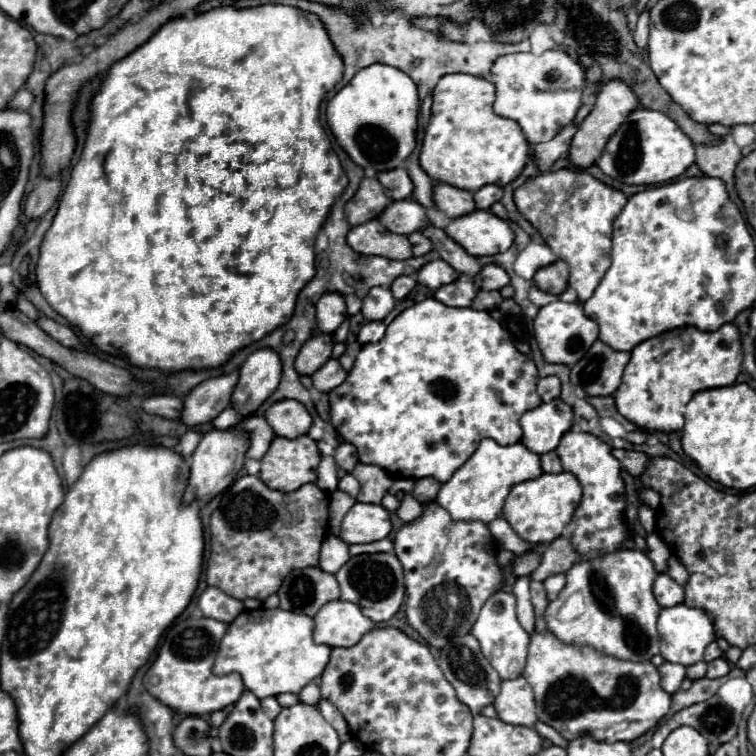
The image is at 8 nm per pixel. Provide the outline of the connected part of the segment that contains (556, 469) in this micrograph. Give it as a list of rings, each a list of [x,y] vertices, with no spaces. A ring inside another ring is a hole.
[[[555,451],[541,455],[541,467],[543,467],[545,473],[561,473],[563,471],[561,469],[561,461],[559,461],[559,457],[557,457]]]

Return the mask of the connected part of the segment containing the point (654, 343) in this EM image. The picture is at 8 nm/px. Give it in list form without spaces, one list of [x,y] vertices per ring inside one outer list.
[[[727,323],[717,331],[681,327],[647,339],[631,351],[631,361],[623,373],[623,383],[613,393],[617,411],[647,431],[679,431],[683,427],[681,411],[687,401],[707,387],[733,385],[741,371],[741,357],[743,351],[739,329],[733,323]]]

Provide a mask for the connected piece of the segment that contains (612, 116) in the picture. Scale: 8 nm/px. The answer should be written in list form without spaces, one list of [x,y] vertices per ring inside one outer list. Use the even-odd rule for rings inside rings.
[[[619,79],[607,81],[607,83],[603,85],[603,89],[599,91],[599,95],[597,95],[597,101],[595,101],[593,111],[591,111],[591,113],[585,117],[585,121],[579,125],[579,129],[577,129],[577,133],[575,133],[575,137],[573,137],[573,141],[571,141],[569,161],[571,161],[577,169],[587,169],[587,167],[591,167],[591,165],[599,159],[599,155],[601,155],[605,143],[609,141],[609,137],[619,129],[619,125],[627,119],[627,115],[629,115],[635,107],[639,107],[639,101],[637,101],[635,93],[633,93],[623,81],[619,81]]]

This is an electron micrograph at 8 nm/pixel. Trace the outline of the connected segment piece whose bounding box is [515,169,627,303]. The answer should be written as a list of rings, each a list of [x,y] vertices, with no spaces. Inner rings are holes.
[[[559,169],[525,181],[515,191],[515,203],[519,213],[541,233],[551,251],[569,265],[569,287],[575,289],[579,301],[585,303],[611,265],[613,221],[625,207],[627,197],[585,171]]]

